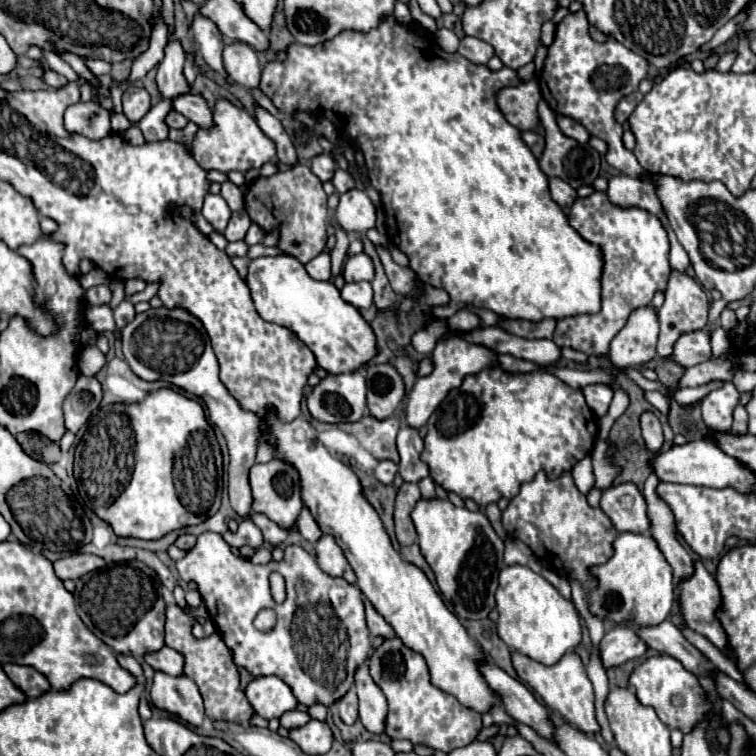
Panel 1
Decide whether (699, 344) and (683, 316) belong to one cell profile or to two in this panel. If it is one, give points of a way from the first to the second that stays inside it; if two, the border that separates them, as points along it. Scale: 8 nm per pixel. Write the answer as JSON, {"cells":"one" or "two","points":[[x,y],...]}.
{"cells":"two","points":[[668,358],[672,356],[673,345],[676,344],[677,339],[683,333],[704,329],[709,323]]}

